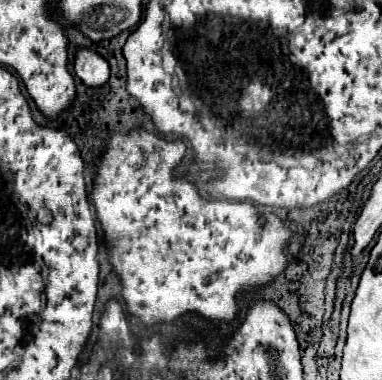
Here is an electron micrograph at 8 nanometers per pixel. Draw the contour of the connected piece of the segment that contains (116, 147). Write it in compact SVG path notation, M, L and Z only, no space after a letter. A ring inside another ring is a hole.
M142 128L132 132L114 132L108 148L98 160L94 188L90 192L96 218L110 248L110 262L122 280L122 298L128 304L128 312L138 316L144 324L170 322L186 312L198 312L212 322L234 320L238 314L236 296L270 282L288 266L286 246L292 236L290 228L278 216L260 214L248 202L202 200L196 194L192 180L180 178L174 184L172 168L180 164L182 156L184 144L162 140Z

